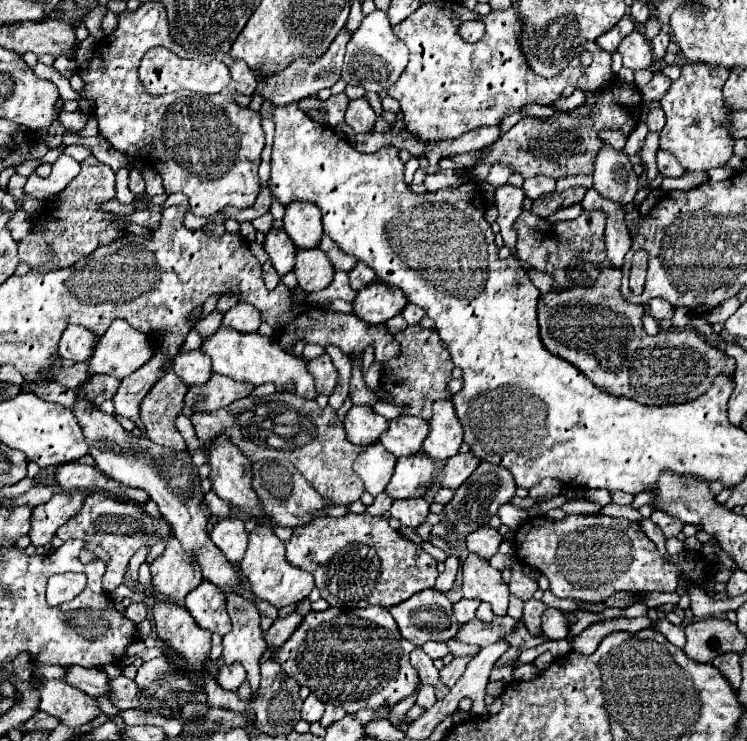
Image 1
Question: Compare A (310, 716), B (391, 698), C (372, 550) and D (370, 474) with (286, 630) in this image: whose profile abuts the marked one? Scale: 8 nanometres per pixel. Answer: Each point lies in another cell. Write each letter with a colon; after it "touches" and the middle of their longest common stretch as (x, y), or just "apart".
A: apart
B: touches (292, 633)
C: apart
D: apart

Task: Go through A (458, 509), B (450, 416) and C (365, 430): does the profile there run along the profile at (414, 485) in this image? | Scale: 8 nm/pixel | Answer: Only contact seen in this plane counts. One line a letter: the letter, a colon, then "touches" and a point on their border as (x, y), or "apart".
A: apart
B: touches (431, 458)
C: apart

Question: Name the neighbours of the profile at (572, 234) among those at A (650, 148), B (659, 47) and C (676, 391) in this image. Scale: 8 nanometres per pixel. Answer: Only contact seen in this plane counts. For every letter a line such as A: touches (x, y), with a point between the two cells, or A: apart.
A: apart
B: apart
C: touches (563, 290)

